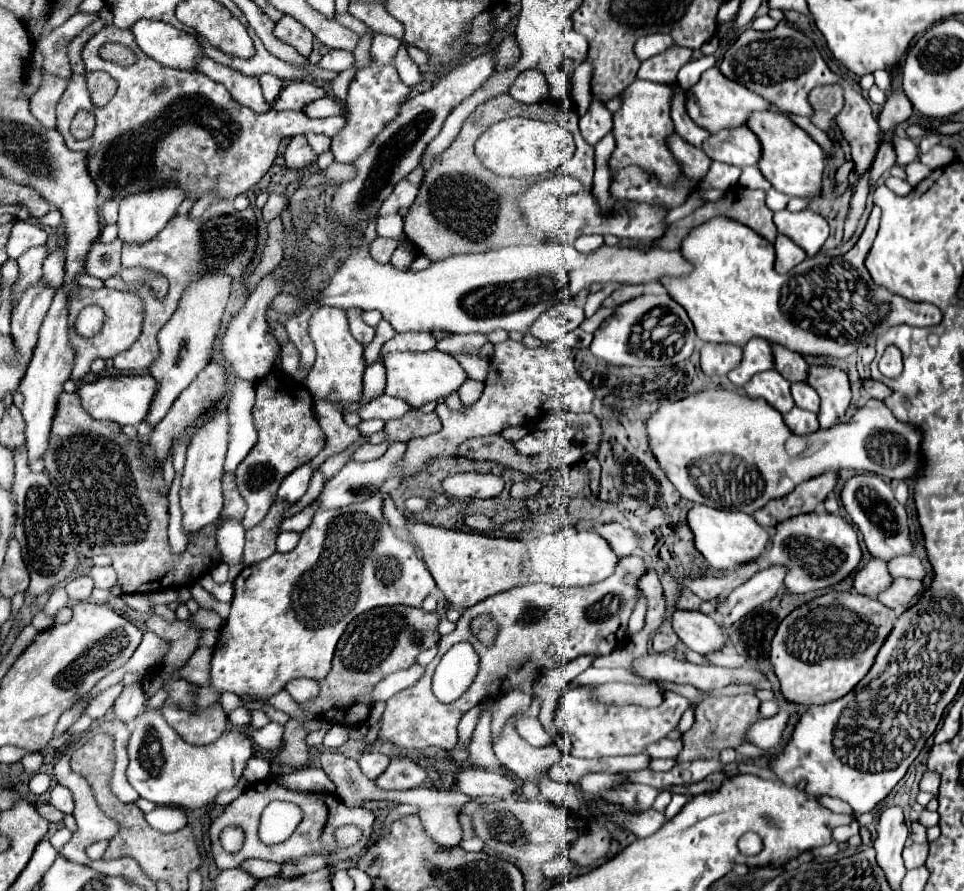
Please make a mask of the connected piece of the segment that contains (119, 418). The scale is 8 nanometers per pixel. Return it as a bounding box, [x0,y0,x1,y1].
[79,374,157,426]

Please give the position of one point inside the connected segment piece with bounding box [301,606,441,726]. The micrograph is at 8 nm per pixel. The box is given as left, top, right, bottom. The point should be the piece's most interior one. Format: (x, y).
(384, 640)

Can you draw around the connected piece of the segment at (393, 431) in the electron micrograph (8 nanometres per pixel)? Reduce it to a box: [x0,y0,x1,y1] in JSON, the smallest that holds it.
[385,410,442,442]

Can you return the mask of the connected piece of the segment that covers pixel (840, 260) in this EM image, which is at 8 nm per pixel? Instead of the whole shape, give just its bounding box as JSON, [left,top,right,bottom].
[659,208,941,358]

